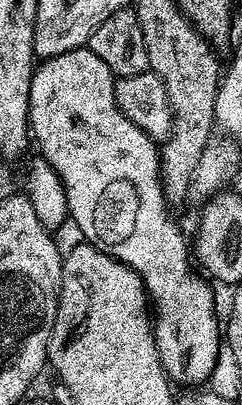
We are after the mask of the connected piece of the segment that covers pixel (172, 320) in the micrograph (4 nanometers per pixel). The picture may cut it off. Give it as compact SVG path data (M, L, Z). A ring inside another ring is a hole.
M88 47L73 49L64 55L56 55L55 57L47 57L34 70L34 78L30 84L30 127L32 130L33 140L36 142L36 149L40 156L51 165L53 171L62 181L67 199L68 217L75 221L83 232L85 244L94 245L101 253L107 253L109 257L115 257L118 261L123 261L129 269L135 269L138 276L145 285L147 294L151 298L158 299L158 309L164 315L162 321L157 323L154 329L154 342L158 348L160 355L160 363L162 370L166 372L166 376L170 378L175 386L186 385L182 387L202 387L209 382L210 377L214 374L214 368L218 362L220 352L220 317L214 314L214 293L190 270L190 259L192 263L192 249L188 244L188 237L182 234L180 226L174 222L171 206L166 200L166 191L164 188L164 178L162 175L162 163L160 160L159 146L149 137L144 130L136 127L134 123L123 113L118 110L116 103L116 95L114 94L115 83L114 72L108 67L108 63L104 63L104 59L100 59L100 55L96 55Z

